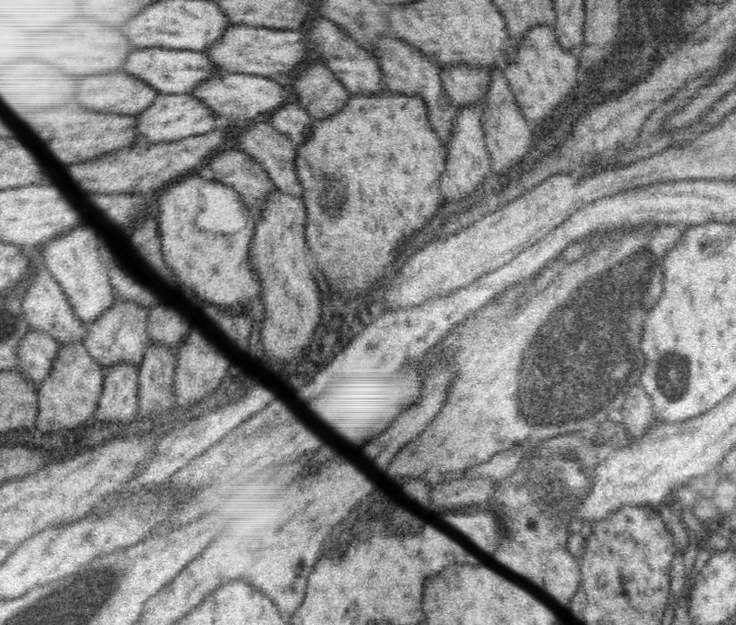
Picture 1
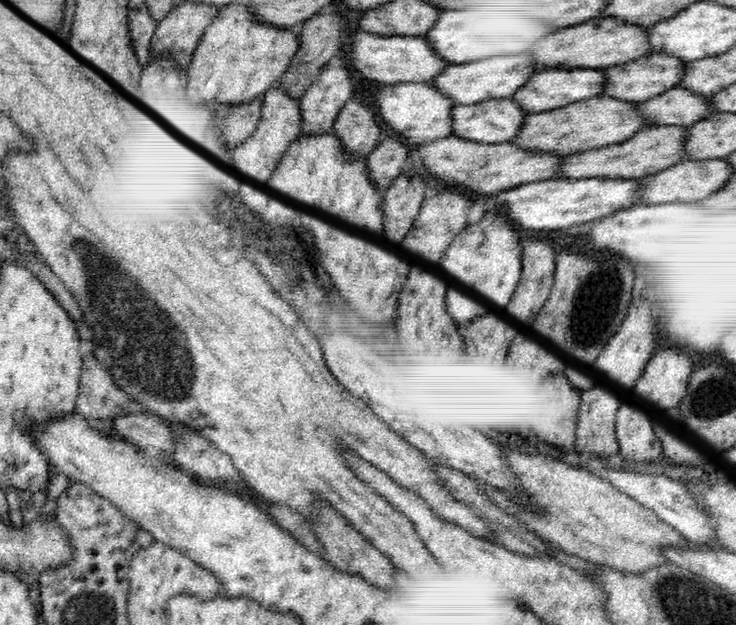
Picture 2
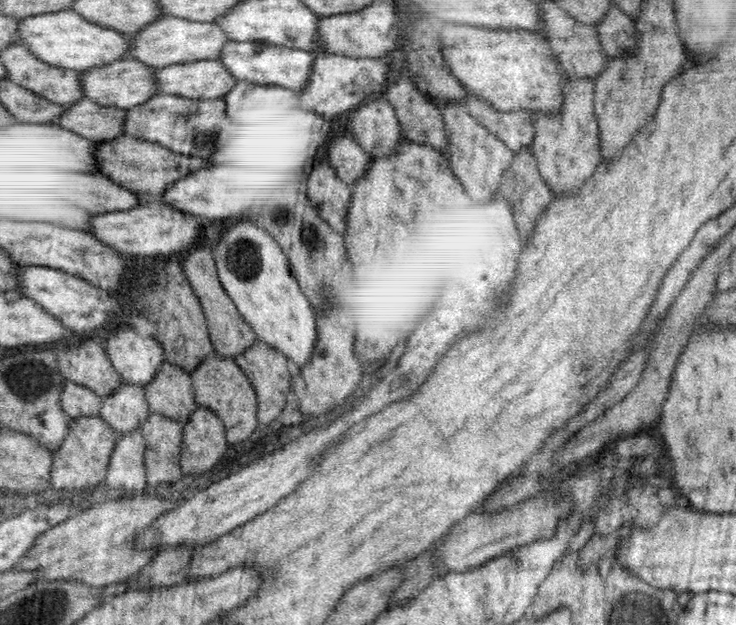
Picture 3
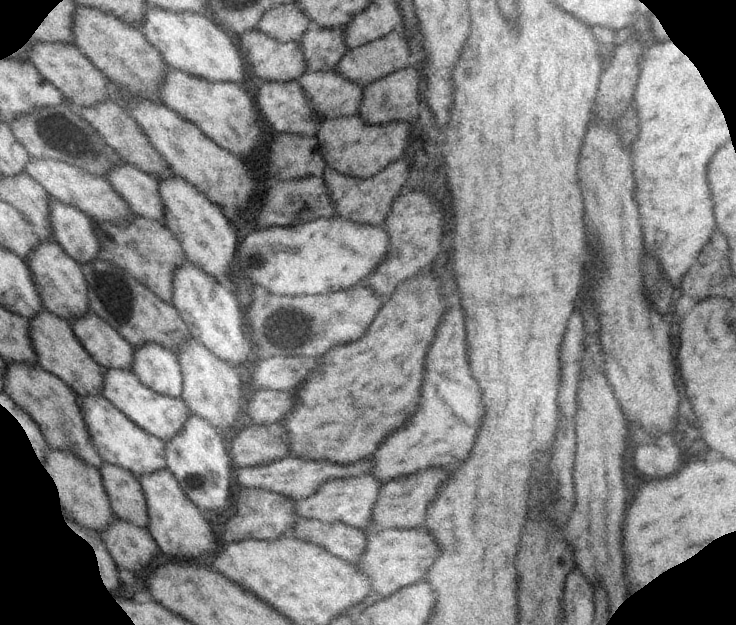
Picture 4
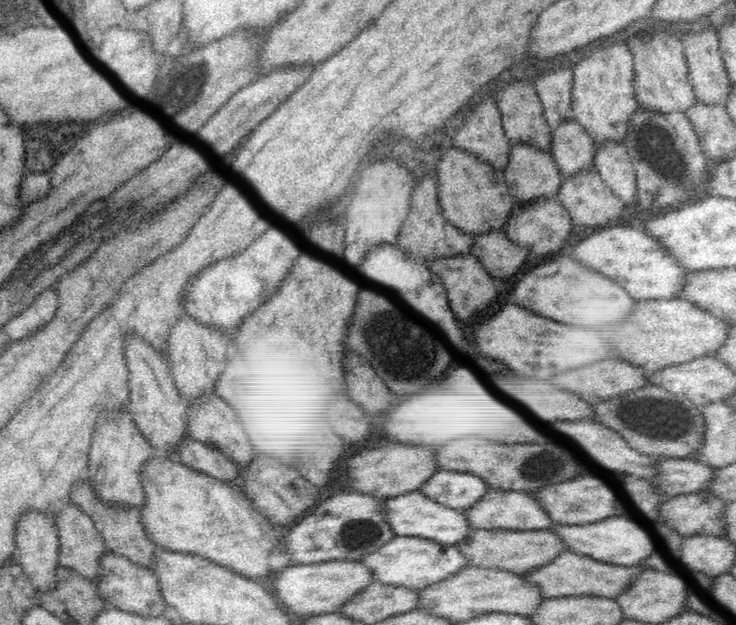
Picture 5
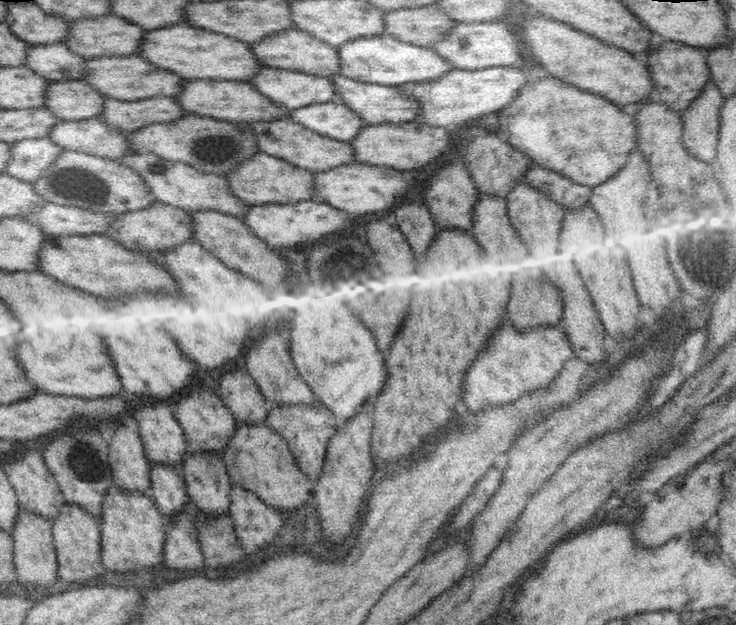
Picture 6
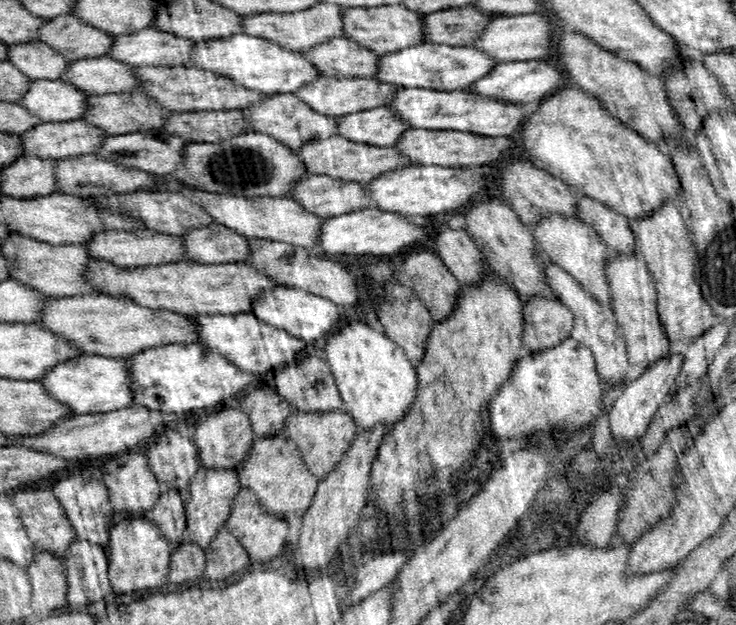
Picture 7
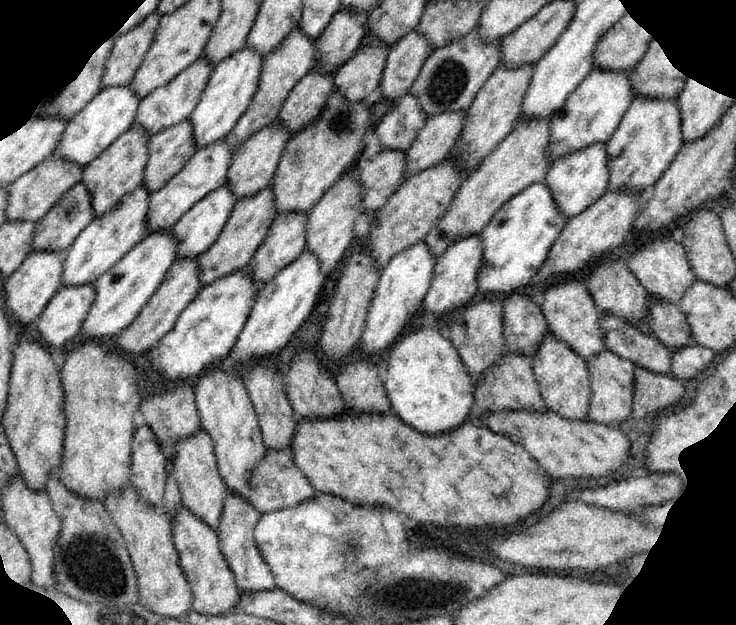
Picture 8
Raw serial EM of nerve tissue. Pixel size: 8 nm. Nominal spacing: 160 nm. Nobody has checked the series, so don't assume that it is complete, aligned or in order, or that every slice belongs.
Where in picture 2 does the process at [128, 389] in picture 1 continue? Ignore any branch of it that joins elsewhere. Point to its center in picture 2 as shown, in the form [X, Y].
[636, 444]

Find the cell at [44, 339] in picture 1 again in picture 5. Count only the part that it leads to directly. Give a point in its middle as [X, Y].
[615, 171]

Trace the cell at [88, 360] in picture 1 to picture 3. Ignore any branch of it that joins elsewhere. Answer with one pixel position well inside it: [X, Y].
[82, 462]

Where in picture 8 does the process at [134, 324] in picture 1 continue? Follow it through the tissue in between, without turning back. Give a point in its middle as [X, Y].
[668, 323]

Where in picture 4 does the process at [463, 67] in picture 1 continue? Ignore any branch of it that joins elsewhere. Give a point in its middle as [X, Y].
[341, 540]

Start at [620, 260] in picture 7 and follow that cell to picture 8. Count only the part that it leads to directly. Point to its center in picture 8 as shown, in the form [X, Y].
[214, 591]

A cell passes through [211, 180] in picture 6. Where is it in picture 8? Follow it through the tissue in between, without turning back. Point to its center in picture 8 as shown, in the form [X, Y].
[329, 230]

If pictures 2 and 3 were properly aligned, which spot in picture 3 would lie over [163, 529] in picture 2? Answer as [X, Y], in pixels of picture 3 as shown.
[575, 529]

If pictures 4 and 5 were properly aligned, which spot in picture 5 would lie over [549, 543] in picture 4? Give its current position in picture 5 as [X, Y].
[80, 328]

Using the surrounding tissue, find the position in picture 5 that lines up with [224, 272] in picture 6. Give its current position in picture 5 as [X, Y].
[491, 349]

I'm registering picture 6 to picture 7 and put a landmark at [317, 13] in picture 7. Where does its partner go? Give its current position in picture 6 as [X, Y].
[305, 10]

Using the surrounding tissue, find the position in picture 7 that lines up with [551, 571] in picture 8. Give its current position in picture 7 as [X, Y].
[443, 614]

